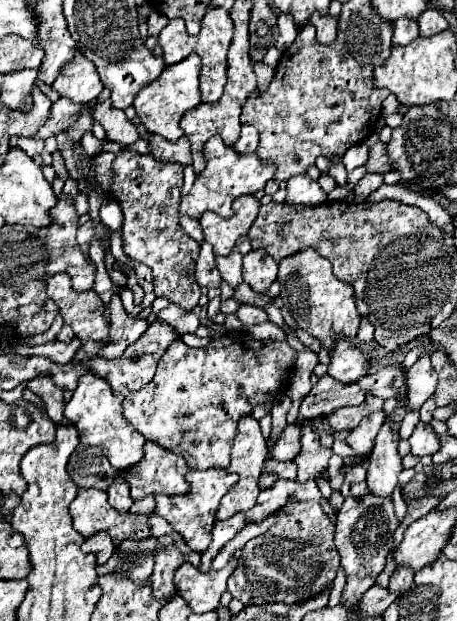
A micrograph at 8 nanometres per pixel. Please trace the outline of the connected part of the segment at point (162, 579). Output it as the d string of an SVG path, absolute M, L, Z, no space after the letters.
M172 534L160 536L158 542L156 542L154 570L152 570L152 576L150 576L150 582L152 582L156 596L168 596L170 592L174 592L174 572L184 562L192 562L192 564L198 566L200 554L198 552L182 554L174 544Z

